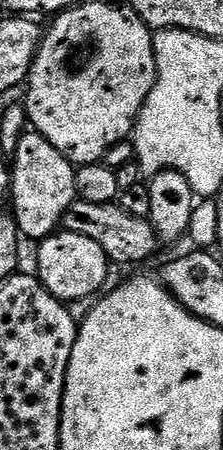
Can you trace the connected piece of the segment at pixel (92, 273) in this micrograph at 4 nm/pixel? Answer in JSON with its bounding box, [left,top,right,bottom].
[36,230,112,302]

